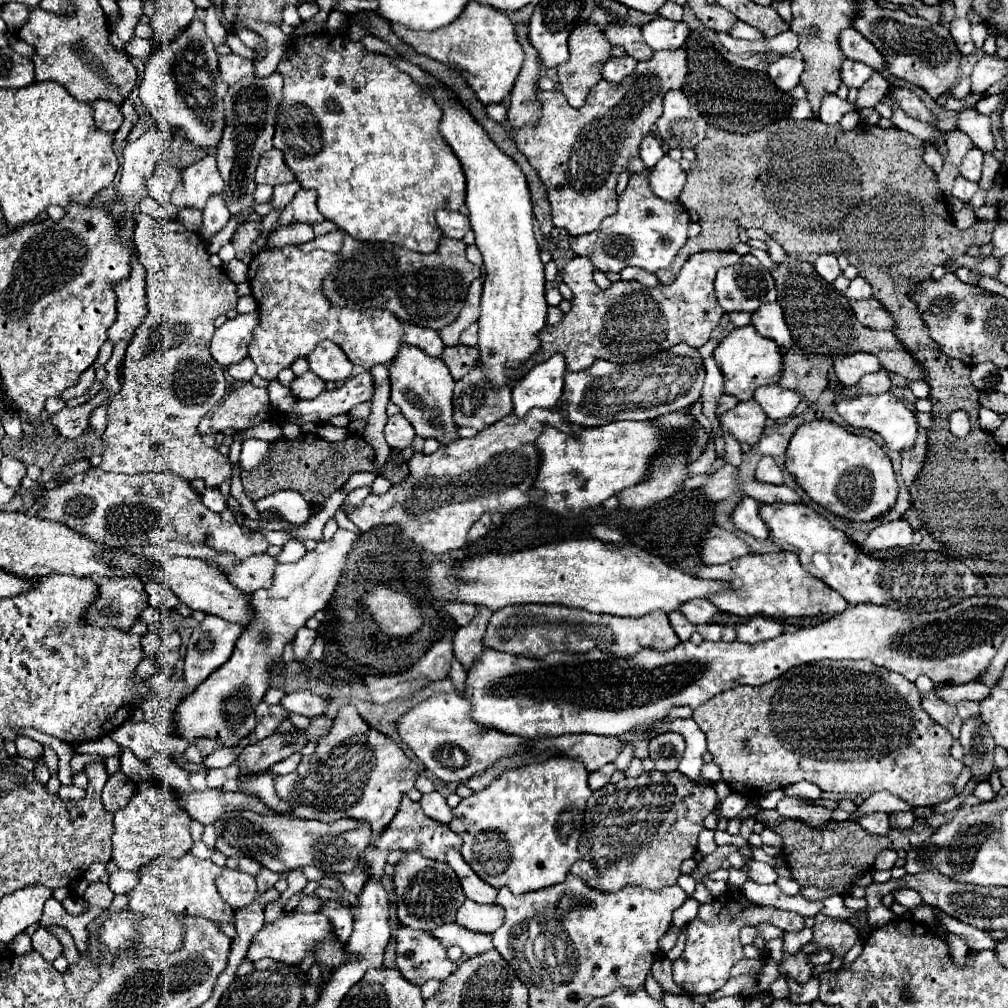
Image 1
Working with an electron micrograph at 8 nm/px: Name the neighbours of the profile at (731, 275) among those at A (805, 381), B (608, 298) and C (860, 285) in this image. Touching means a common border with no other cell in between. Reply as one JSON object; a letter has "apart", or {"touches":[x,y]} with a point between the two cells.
{"A":{"touches":[774,284]},"B":{"touches":[714,285]},"C":"apart"}

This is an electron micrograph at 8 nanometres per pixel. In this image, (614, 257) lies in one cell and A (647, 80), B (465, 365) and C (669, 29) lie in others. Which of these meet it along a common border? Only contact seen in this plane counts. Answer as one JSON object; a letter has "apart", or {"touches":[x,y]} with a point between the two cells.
{"A":{"touches":[601,222]},"B":"apart","C":"apart"}

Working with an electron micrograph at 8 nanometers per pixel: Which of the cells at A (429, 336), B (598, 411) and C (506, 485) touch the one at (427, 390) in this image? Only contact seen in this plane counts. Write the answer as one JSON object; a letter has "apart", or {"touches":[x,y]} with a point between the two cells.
{"A":{"touches":[421,350]},"B":"apart","C":{"touches":[449,443]}}

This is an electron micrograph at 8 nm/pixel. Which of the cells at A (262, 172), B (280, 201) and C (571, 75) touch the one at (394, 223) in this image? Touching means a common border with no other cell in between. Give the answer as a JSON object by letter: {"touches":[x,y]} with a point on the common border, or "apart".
{"A":{"touches":[284,160]},"B":{"touches":[300,182]},"C":"apart"}

